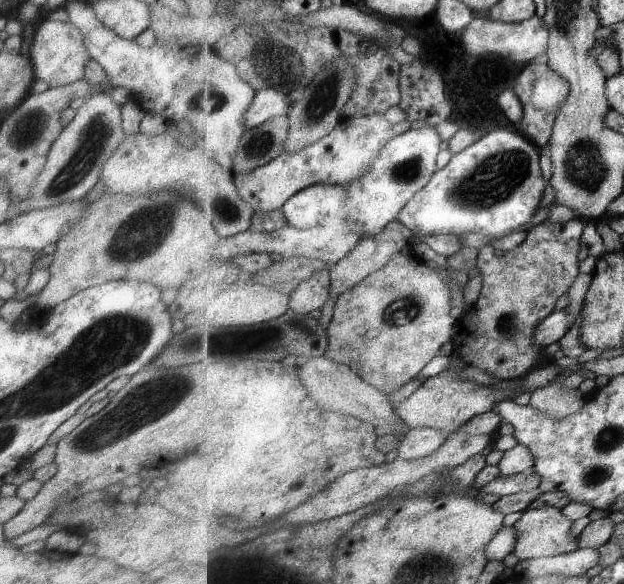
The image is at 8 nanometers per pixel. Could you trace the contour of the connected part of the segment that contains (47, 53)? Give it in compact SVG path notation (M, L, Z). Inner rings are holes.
M42 18L35 30L29 58L35 79L43 79L50 88L63 87L83 79L85 65L91 59L91 55L83 43L83 35L77 25L71 21L53 21Z

